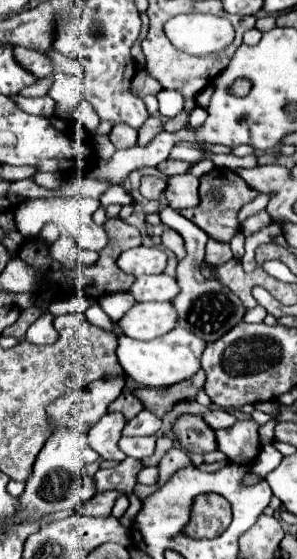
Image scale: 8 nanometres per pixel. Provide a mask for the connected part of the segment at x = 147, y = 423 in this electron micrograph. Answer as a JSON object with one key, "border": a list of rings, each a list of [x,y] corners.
{"border":[[[140,411],[132,421],[126,423],[126,427],[122,429],[124,437],[130,435],[154,435],[160,429],[162,421],[158,417],[154,417],[150,411]]]}

